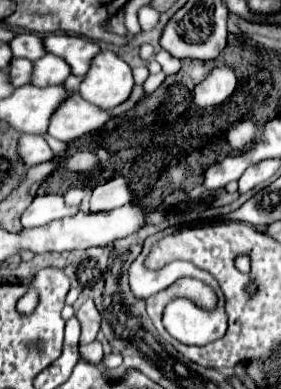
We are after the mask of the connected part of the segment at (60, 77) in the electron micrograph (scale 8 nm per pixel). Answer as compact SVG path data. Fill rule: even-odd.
M46 55L40 57L40 61L34 61L34 77L30 79L30 83L36 87L60 85L68 75L70 75L70 67L66 65L66 61L54 55Z

